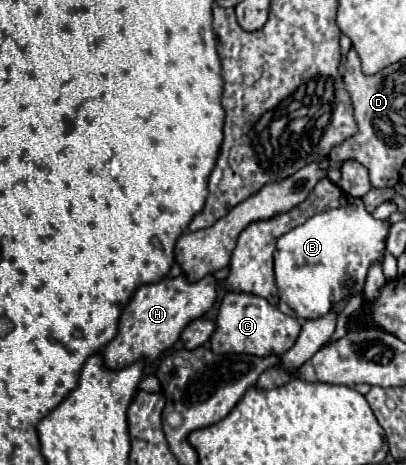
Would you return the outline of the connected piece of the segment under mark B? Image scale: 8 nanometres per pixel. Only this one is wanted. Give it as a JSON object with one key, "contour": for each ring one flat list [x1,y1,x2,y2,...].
{"contour":[[344,195,342,205,332,211,318,213,310,217,304,225,294,227,292,231,284,233,274,251,274,273,276,273,276,285,280,299,292,309,292,313,300,321,318,319,326,315,338,301,342,301,346,295,356,295,362,291,366,281,366,271,374,261,380,261,384,257,386,247,386,235,388,235,390,223,374,219,362,205,362,199,352,199]]}

